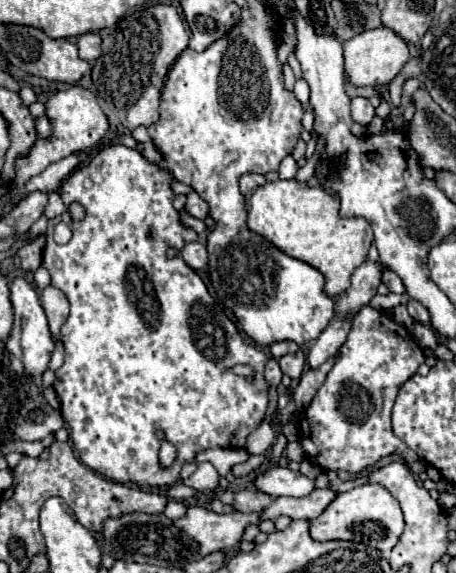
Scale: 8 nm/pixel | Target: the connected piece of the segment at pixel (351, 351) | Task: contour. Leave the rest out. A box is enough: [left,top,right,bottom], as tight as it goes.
[298,306,424,474]

